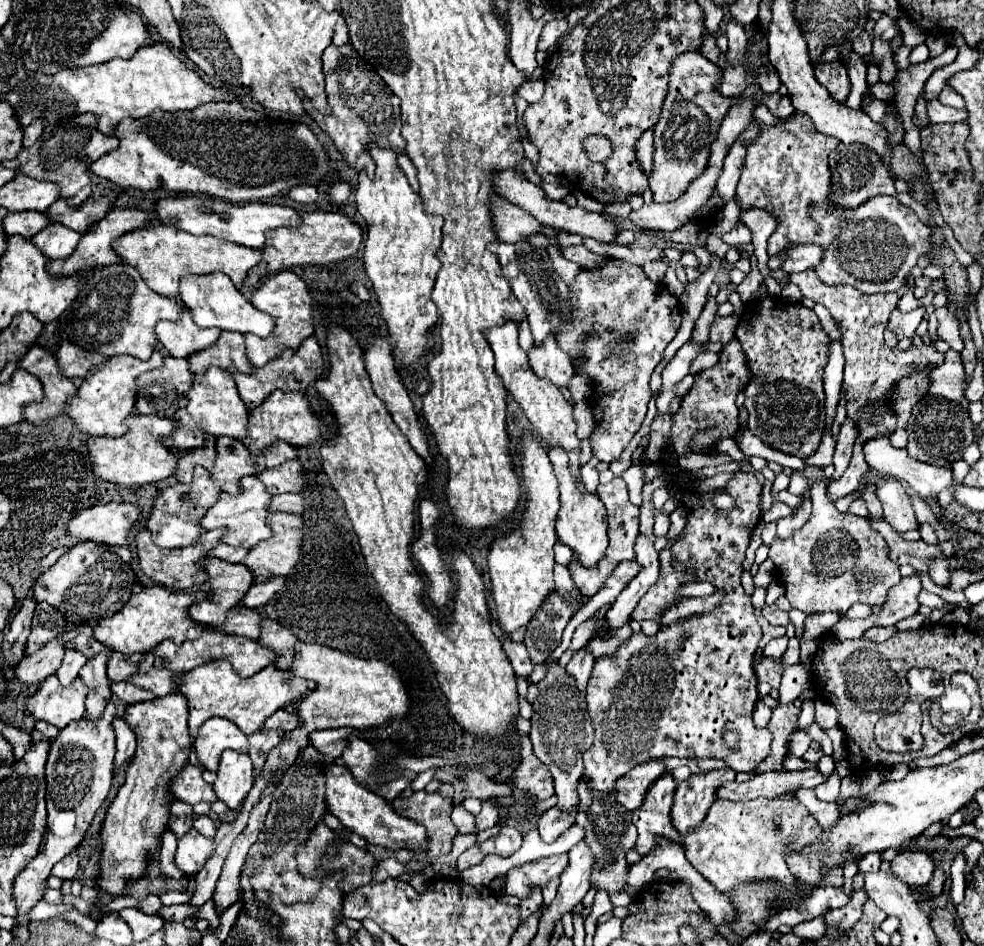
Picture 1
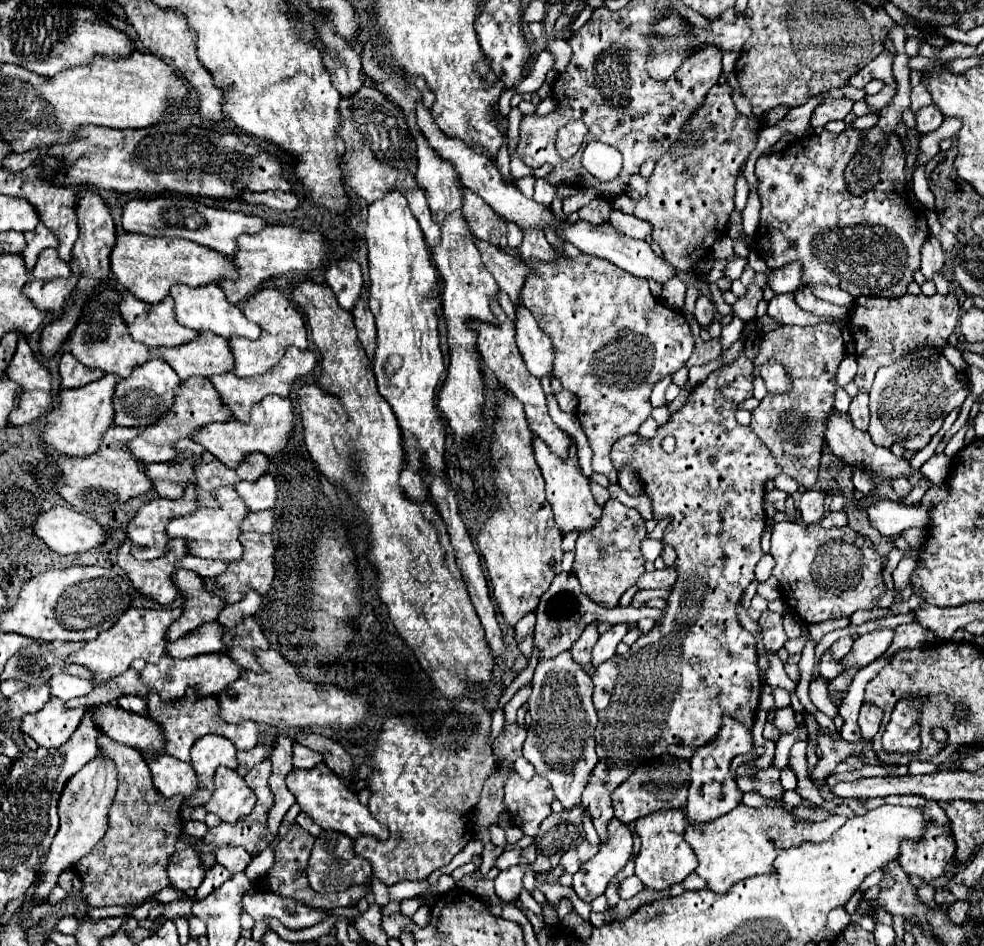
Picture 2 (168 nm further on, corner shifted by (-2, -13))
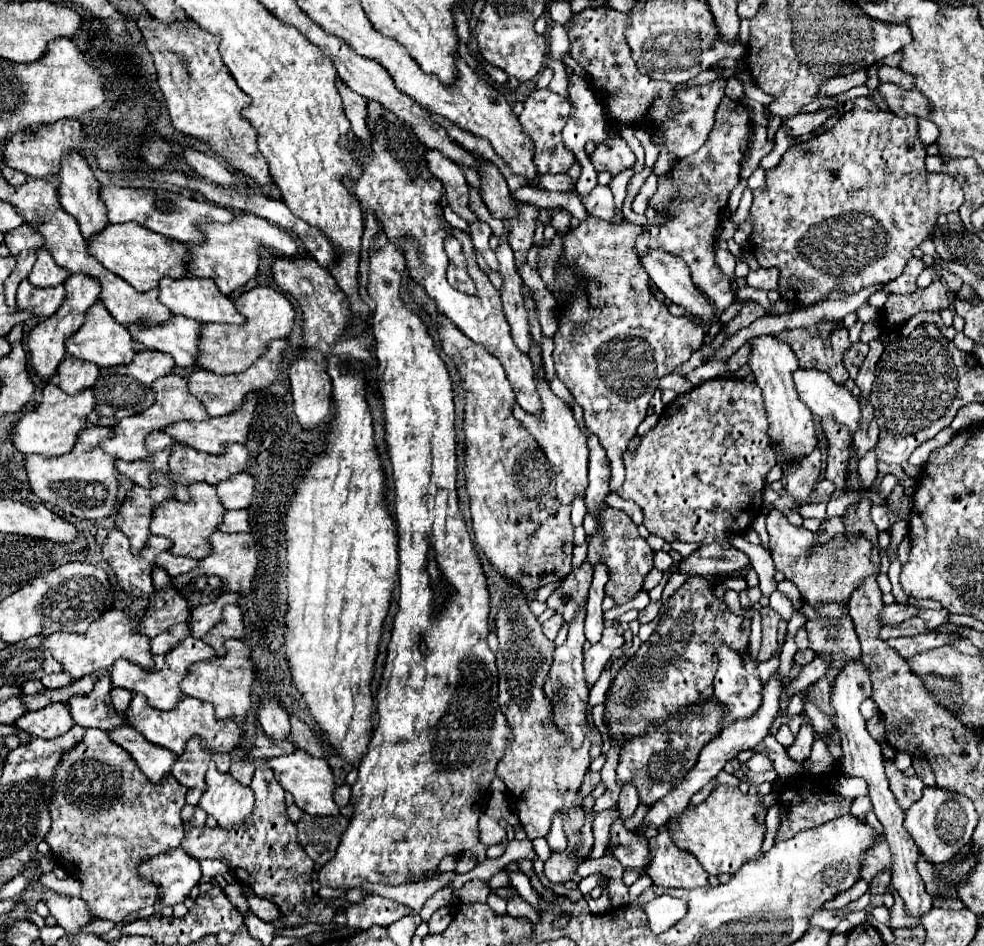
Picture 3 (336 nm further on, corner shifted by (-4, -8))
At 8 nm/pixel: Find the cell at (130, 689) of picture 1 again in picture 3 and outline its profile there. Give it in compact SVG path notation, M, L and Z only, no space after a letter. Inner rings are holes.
M111 689L111 703L113 703L113 709L117 713L125 713L129 703L131 703L131 697L133 693L127 691L127 689Z

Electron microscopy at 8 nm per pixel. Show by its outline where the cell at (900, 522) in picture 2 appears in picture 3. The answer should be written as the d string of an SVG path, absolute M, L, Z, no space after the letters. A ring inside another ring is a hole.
M873 505L871 509L871 519L877 525L879 531L887 531L889 527L889 517L887 517L887 507L885 505Z

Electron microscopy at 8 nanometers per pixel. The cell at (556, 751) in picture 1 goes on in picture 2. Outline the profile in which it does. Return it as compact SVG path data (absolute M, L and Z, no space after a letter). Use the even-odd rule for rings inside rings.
M571 652L537 664L533 674L533 692L529 696L531 726L523 744L523 756L535 766L535 772L551 782L553 792L561 804L571 810L581 804L581 792L591 770L597 766L595 728L597 712L591 702L593 682L579 664L573 662Z

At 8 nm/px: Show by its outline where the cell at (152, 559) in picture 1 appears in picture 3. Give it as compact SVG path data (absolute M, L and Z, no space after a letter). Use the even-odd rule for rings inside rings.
M113 529L103 547L101 555L111 565L117 583L133 597L151 597L153 595L153 581L151 581L151 569L155 567L153 559L161 551L169 551L171 541L167 537L155 537L151 535L147 539L147 549L139 555L129 553L129 541L127 537Z

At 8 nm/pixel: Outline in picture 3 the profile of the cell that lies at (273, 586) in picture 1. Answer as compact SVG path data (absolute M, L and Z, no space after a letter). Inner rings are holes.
M225 593L223 597L217 597L217 599L215 599L213 603L209 603L209 605L193 607L193 609L191 609L191 621L189 621L189 625L191 625L191 637L201 639L215 623L219 623L223 605L227 605L227 603L237 605L239 597L241 597L241 595L237 595L237 593Z

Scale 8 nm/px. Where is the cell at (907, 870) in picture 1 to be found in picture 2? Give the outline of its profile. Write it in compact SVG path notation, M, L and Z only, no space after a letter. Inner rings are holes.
M929 822L925 838L919 842L901 842L899 864L907 874L919 876L923 882L933 882L943 874L953 854L955 840L951 830L945 832L945 828Z

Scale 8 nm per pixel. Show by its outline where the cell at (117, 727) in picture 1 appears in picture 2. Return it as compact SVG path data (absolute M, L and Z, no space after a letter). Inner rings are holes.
M107 734L99 736L99 748L113 758L119 772L119 788L109 810L109 828L93 850L73 864L83 880L83 898L91 906L125 906L143 904L161 888L169 886L165 866L173 856L173 846L183 832L179 808L183 798L163 798L153 788L149 766L141 752L125 744L113 742Z

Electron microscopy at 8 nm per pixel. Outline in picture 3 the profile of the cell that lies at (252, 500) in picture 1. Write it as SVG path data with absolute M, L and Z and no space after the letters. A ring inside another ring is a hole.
M193 483L189 485L189 503L181 503L175 499L167 499L153 509L153 519L151 519L151 535L163 535L171 539L171 553L181 555L181 557L191 557L191 559L203 559L211 553L211 545L207 543L207 537L217 531L217 525L221 523L221 517L225 513L215 487L207 483Z

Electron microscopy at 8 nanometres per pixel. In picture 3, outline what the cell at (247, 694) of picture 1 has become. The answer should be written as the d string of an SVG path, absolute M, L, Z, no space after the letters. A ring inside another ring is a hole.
M133 695L131 707L127 709L125 715L129 719L129 725L135 727L149 743L159 745L163 749L169 749L175 755L183 753L185 743L191 737L199 737L203 741L203 749L213 751L213 753L217 753L217 751L233 753L241 743L241 729L233 719L217 721L211 703L203 703L203 701L191 699L191 697L183 697L183 701L179 701L179 705L171 711L159 711L159 709L149 707L149 703L143 695Z

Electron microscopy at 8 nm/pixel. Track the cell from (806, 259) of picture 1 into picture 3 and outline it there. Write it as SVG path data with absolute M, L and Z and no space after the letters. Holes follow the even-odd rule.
M759 267L757 271L749 271L749 275L747 275L747 285L765 289L765 291L777 289L777 281L779 281L779 269L775 269L775 267L771 267L771 269Z

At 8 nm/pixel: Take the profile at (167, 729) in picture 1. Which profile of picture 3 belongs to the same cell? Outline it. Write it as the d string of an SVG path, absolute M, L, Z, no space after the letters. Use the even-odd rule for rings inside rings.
M101 675L95 681L91 693L71 697L71 701L67 701L67 705L69 705L73 721L81 727L97 727L103 731L125 725L127 717L115 713L109 691L111 691L109 675Z

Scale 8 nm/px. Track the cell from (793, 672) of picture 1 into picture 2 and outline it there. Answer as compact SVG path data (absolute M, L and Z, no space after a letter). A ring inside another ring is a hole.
M791 706L779 708L779 710L775 712L773 724L775 724L779 730L783 730L785 734L787 734L787 732L793 732L795 726L797 726L797 724L795 724L795 710L793 710Z

